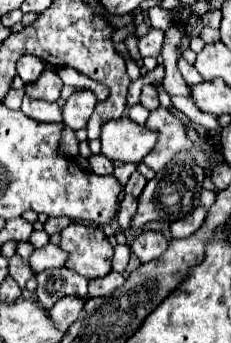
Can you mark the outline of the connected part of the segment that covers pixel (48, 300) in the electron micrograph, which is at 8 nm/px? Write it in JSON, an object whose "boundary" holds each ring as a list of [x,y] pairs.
{"boundary":[[[52,268],[36,274],[38,290],[36,298],[42,308],[52,308],[64,296],[82,296],[88,300],[88,280],[68,268]]]}

